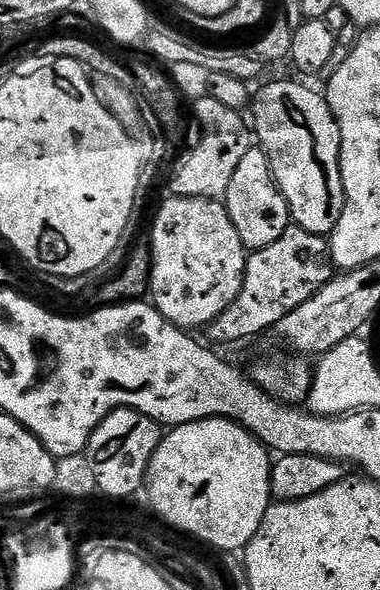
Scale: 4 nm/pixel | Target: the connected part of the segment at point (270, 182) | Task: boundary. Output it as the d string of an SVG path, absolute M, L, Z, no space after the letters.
M258 147L245 151L233 180L229 182L225 204L229 219L233 219L233 227L237 227L237 235L241 235L241 243L248 251L277 243L277 239L281 239L281 235L285 235L285 231L293 224L287 200L283 198L275 176L271 174L269 159L265 151Z

